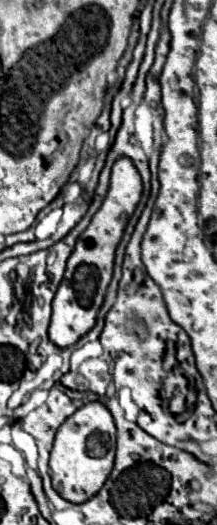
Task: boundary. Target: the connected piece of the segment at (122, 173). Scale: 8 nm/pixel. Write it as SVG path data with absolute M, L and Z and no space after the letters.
M120 157L110 175L110 189L102 201L102 207L92 217L86 231L78 237L74 253L66 263L64 279L52 301L52 321L48 335L58 347L72 347L84 333L88 333L96 323L96 313L104 301L106 287L112 279L114 251L122 239L128 217L134 213L142 195L142 179L134 163L128 157Z

